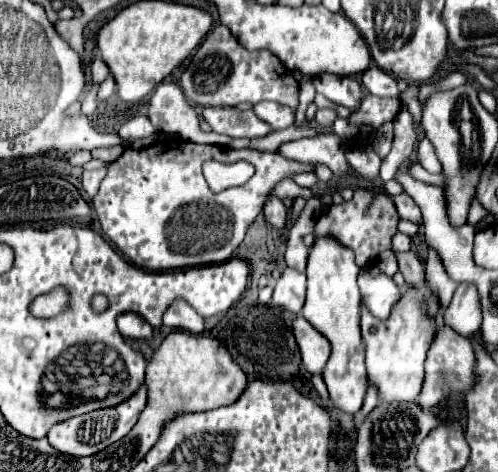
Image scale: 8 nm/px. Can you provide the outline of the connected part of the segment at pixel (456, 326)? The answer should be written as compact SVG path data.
M460 284L450 300L450 304L442 312L444 326L452 328L456 334L470 338L480 328L480 302L476 296L476 288L468 288L468 284Z

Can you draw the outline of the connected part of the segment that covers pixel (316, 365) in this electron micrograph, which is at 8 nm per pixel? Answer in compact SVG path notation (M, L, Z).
M298 316L292 324L294 328L294 336L296 342L300 346L302 352L302 362L304 368L310 374L322 374L328 358L330 358L330 342L324 334L320 334L312 324L308 324L308 320L304 320L304 316Z

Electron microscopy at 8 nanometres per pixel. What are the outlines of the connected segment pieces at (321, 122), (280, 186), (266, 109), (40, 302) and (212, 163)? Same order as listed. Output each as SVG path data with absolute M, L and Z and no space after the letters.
M318 108L318 112L316 112L316 126L326 130L326 132L330 132L334 122L336 122L336 118L338 118L338 114L336 114L334 108Z
M284 178L284 180L280 180L280 182L272 188L270 194L276 196L276 198L280 198L280 200L284 200L284 198L298 198L298 196L304 196L304 198L312 198L312 196L314 196L308 188L298 186L292 178Z
M260 102L256 106L252 106L252 112L266 124L270 124L272 130L282 130L292 126L294 116L290 108L284 108L282 104L276 102Z
M56 288L48 294L42 294L38 296L32 306L30 306L30 312L36 316L36 318L52 318L52 316L58 316L62 312L66 312L70 308L70 296L68 296L68 290L66 288Z
M206 160L204 162L204 176L208 186L214 192L226 190L230 186L240 186L246 180L250 180L250 176L254 174L254 166L250 162L234 162L234 164L222 164L216 160Z

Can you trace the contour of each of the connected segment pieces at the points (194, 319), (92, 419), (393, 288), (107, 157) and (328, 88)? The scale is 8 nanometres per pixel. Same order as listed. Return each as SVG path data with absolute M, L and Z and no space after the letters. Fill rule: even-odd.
M176 300L168 306L168 310L162 316L162 324L170 326L170 328L188 330L188 332L194 332L194 334L200 334L204 330L202 316L198 316L196 310L184 300Z
M146 386L140 388L140 392L136 392L136 396L132 396L132 398L128 398L124 404L118 404L114 408L96 410L90 414L82 414L76 418L68 418L64 422L54 424L48 432L48 442L56 450L70 454L70 456L94 456L100 450L108 448L110 444L122 440L132 430L132 426L138 422L140 412L144 410L144 404L146 404Z
M366 266L358 274L358 288L362 296L362 306L368 308L370 314L388 318L392 304L400 298L400 290L394 280L382 274L376 266Z
M114 146L114 148L96 148L96 150L92 150L92 158L104 160L104 162L112 162L112 160L116 160L120 156L120 150L124 150L124 148L120 148L120 146Z
M320 72L312 78L312 84L318 94L326 96L330 102L344 106L350 110L350 114L356 114L360 108L360 100L364 98L364 88L360 80L352 76L338 76Z

